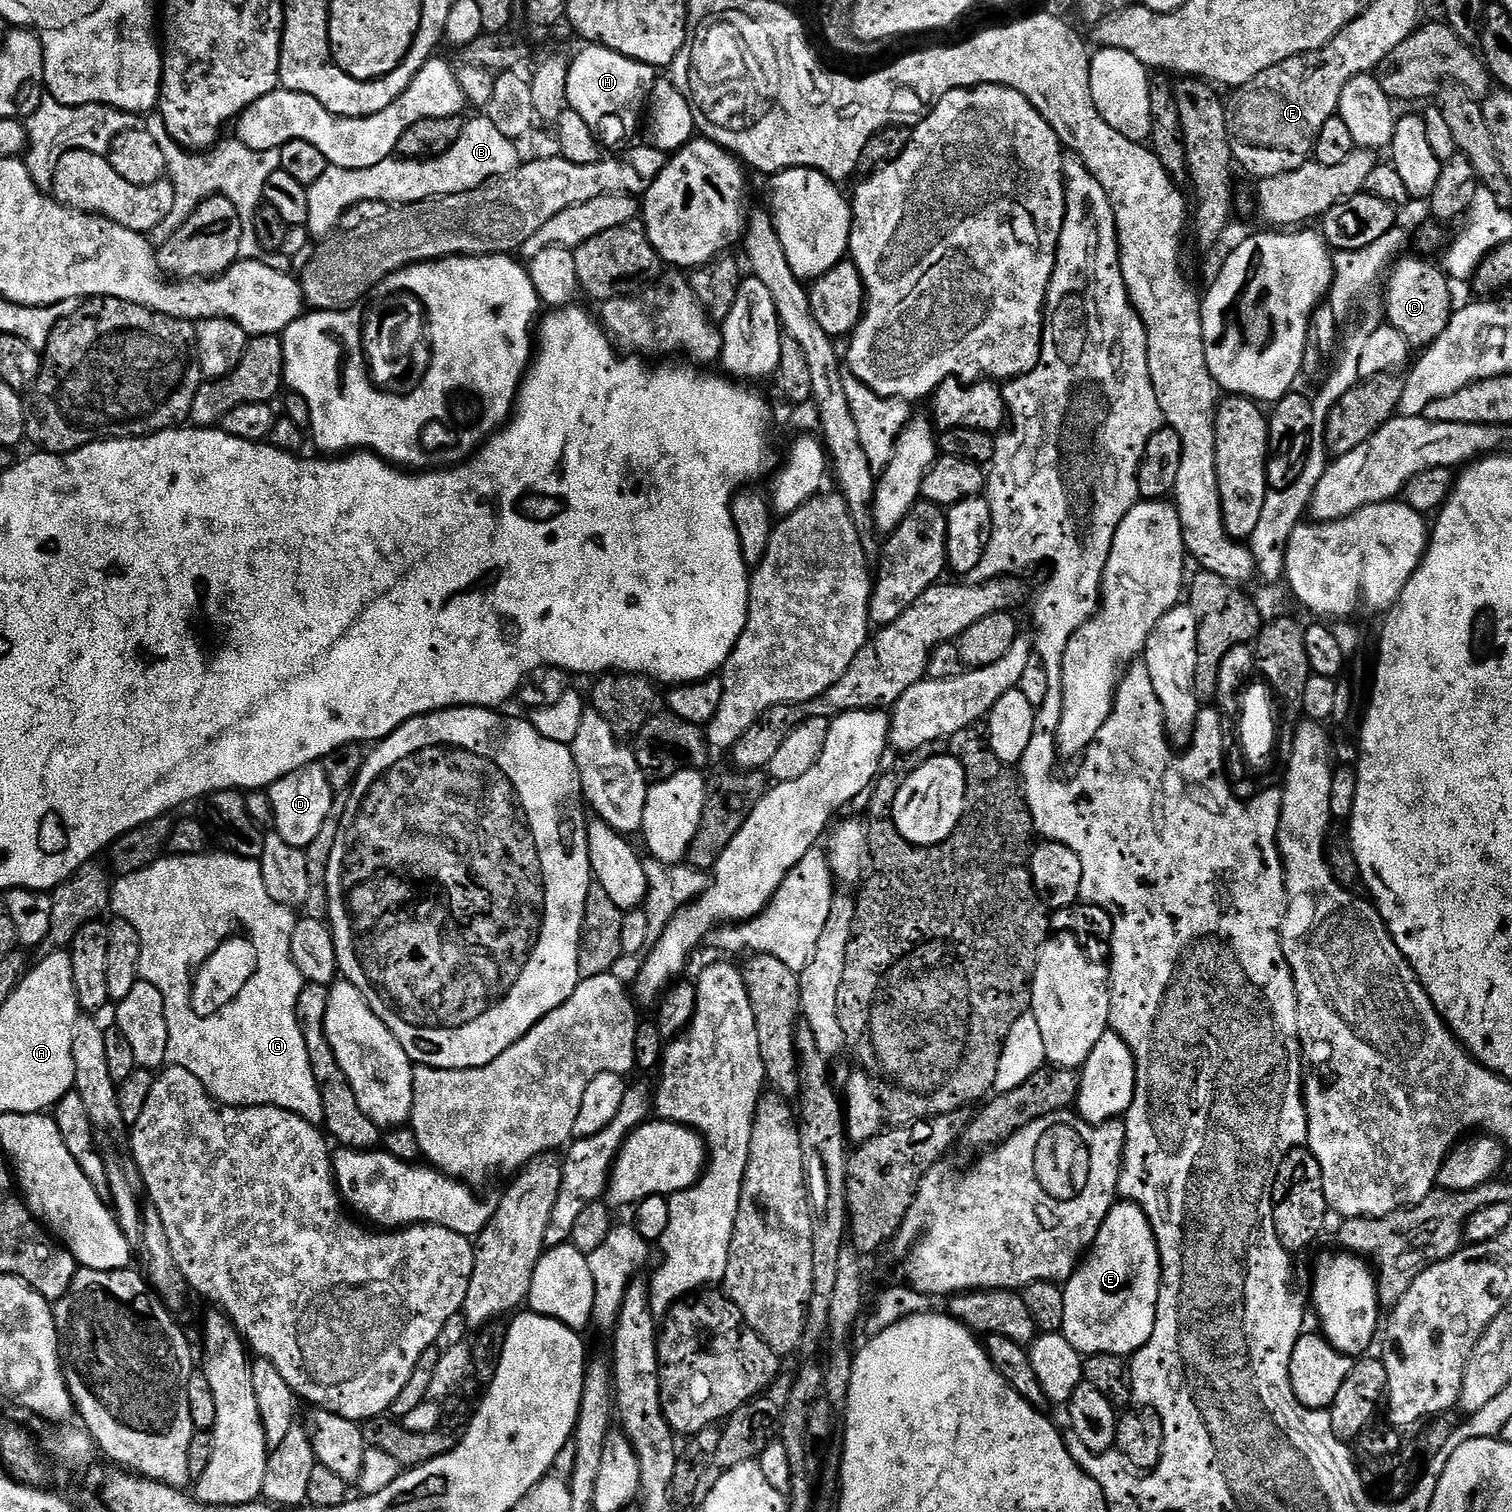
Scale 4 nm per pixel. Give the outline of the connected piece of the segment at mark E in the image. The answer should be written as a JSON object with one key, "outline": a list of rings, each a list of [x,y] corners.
{"outline":[[[1117,1202],[1102,1222],[1096,1241],[1088,1249],[1082,1263],[1063,1285],[1066,1314],[1062,1335],[1074,1350],[1085,1357],[1094,1354],[1114,1354],[1131,1357],[1139,1348],[1146,1346],[1150,1334],[1154,1334],[1156,1307],[1160,1297],[1160,1251],[1154,1238],[1154,1230],[1148,1215],[1131,1202]]]}

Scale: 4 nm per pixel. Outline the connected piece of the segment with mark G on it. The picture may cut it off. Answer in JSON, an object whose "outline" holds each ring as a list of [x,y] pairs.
{"outline":[[[217,851],[217,856],[173,856],[161,858],[149,868],[138,870],[129,876],[121,876],[112,886],[111,911],[119,919],[130,922],[134,930],[138,930],[140,939],[140,979],[158,986],[158,994],[162,994],[162,1002],[166,1002],[166,1030],[170,1030],[170,1042],[166,1046],[167,1063],[173,1068],[190,1070],[198,1082],[221,1104],[229,1108],[281,1108],[287,1112],[298,1114],[303,1120],[317,1126],[323,1125],[322,1098],[314,1078],[314,1070],[310,1066],[310,1054],[306,1050],[306,1038],[302,1038],[302,1030],[298,1026],[296,1007],[298,994],[302,994],[306,983],[298,966],[292,961],[290,954],[290,938],[298,916],[285,904],[274,902],[270,894],[266,894],[266,882],[262,882],[262,870],[259,860],[247,860],[241,856],[233,856],[231,852]]]}

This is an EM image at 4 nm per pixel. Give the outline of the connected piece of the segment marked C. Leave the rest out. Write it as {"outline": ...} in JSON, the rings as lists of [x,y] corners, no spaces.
{"outline":[[[1397,259],[1387,273],[1388,289],[1384,292],[1383,311],[1390,327],[1398,330],[1402,338],[1406,338],[1409,349],[1423,350],[1440,337],[1450,322],[1454,311],[1453,285],[1449,277],[1439,267],[1436,269],[1430,261],[1404,259]]]}

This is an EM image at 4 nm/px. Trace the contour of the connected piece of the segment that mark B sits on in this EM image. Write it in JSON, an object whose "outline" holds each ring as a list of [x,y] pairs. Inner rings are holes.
{"outline":[[[480,114],[477,120],[469,119],[462,134],[446,154],[429,160],[405,160],[389,158],[378,162],[378,166],[365,168],[334,168],[329,166],[318,182],[307,185],[309,237],[323,238],[336,231],[340,220],[349,208],[362,202],[383,204],[413,204],[432,200],[436,196],[449,196],[476,188],[488,180],[505,176],[518,167],[517,145],[498,130],[487,115]]]}

